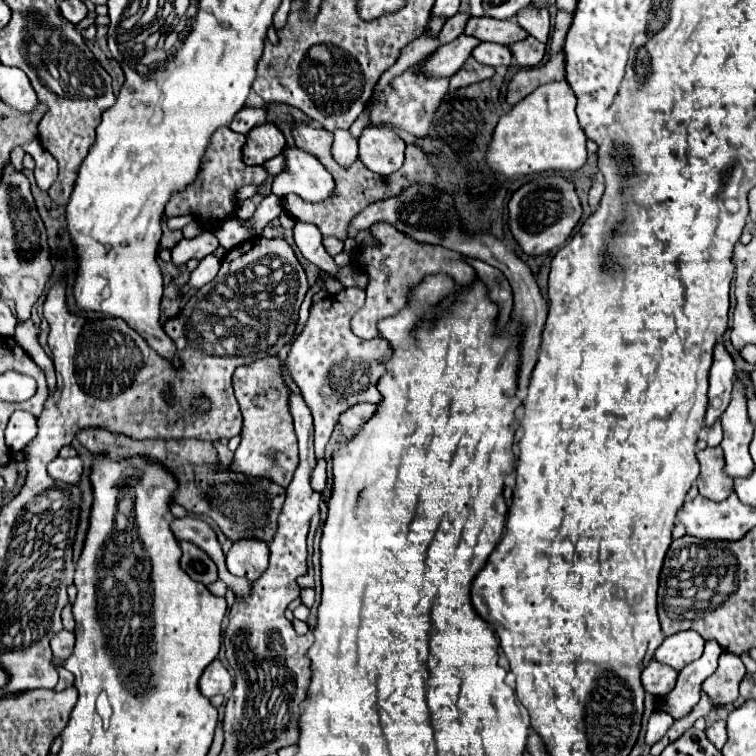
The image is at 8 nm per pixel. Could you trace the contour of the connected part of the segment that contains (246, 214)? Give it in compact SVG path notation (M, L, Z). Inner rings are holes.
M256 194L256 196L252 196L250 200L244 200L244 202L240 202L240 206L238 206L238 216L240 218L250 218L250 216L254 216L254 212L256 212L256 208L258 208L258 204L262 202L262 198L264 196L260 196L260 194Z

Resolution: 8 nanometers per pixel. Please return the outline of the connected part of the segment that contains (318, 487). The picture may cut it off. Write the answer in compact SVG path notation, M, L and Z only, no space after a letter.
M318 460L314 472L312 472L312 488L316 492L322 492L326 488L326 482L328 482L328 476L326 476L326 462L324 460Z

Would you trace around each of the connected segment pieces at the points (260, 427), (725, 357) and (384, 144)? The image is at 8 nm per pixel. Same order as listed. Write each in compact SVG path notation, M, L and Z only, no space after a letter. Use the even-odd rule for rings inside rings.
M266 356L248 366L238 366L232 378L236 400L242 408L244 424L240 432L240 446L234 452L234 470L252 476L264 476L280 486L288 486L292 474L298 466L298 442L294 434L294 424L290 416L290 390L284 382L284 362L278 356ZM268 388L278 388L282 392L278 402L266 400Z
M722 342L714 346L714 362L710 368L710 390L708 390L708 410L706 410L706 424L714 424L726 406L730 404L730 392L734 386L736 366L728 350Z
M366 126L360 134L358 158L376 174L388 176L404 164L404 140L384 126Z

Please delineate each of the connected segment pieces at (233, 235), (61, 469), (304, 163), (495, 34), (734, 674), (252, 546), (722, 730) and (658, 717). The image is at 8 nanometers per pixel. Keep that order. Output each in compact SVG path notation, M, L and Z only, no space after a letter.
M232 218L232 220L226 220L226 224L222 224L222 228L216 228L214 236L220 240L220 244L226 250L230 250L230 248L236 248L238 244L254 238L254 232L246 220Z
M54 458L48 464L48 474L54 480L66 482L66 484L78 484L82 474L82 462L80 458Z
M286 148L286 170L274 178L272 192L276 196L298 194L308 202L322 202L334 194L334 178L332 174L308 152L300 148Z
M470 16L464 28L466 36L474 36L482 42L498 42L498 44L514 44L528 36L526 30L518 26L514 20L496 20L490 16Z
M722 652L718 660L718 668L712 676L708 676L702 684L702 690L720 704L732 704L738 698L738 686L746 674L746 668L740 656Z
M246 538L232 544L230 552L226 554L226 566L230 574L242 576L254 582L268 568L268 556L270 556L268 544Z
M716 720L710 728L706 728L706 736L708 740L714 742L716 748L722 748L728 740L728 734L726 734L726 722L724 720Z
M654 712L648 720L648 728L646 728L646 744L648 746L654 746L666 732L668 728L672 726L674 718L666 712Z

